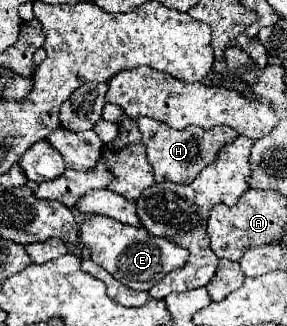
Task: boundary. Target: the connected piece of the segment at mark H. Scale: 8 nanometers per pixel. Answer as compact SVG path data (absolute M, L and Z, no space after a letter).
M140 118L138 126L142 132L142 142L146 146L146 156L148 162L152 164L156 182L166 182L166 180L176 184L192 182L206 166L210 166L216 160L220 148L226 146L228 142L234 142L234 138L238 136L236 130L228 130L228 126L216 126L210 130L186 126L184 130L172 130L164 122L152 118Z

